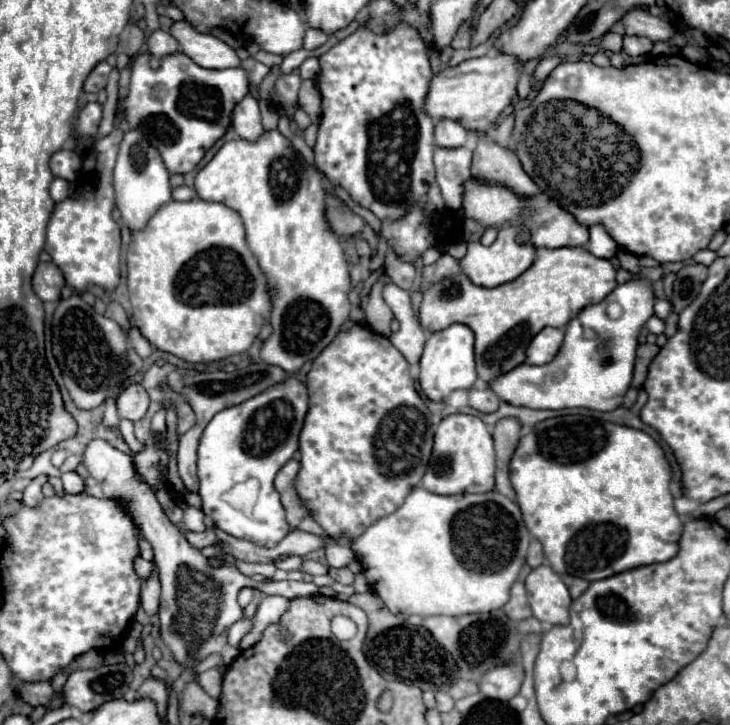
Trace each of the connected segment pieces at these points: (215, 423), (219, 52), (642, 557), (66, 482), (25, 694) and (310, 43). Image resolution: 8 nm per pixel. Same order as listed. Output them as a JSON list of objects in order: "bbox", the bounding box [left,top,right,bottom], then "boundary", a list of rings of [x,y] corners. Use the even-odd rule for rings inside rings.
[{"bbox":[197,376,309,546],"boundary":[[[289,376],[283,382],[277,382],[265,388],[263,392],[255,394],[253,398],[217,412],[215,418],[207,424],[197,450],[199,496],[203,500],[203,512],[213,518],[217,528],[221,528],[223,532],[235,538],[259,542],[261,546],[275,546],[275,542],[279,542],[289,532],[283,506],[279,502],[279,494],[273,488],[273,478],[279,472],[279,468],[295,456],[299,448],[299,432],[301,432],[307,408],[309,408],[307,386],[301,380]],[[247,480],[255,480],[259,482],[259,486],[253,486],[249,490],[243,486],[237,486]]]},{"bbox":[169,22,241,70],"boundary":[[[175,22],[169,34],[179,42],[181,52],[203,68],[221,70],[221,68],[235,68],[241,64],[233,48],[229,48],[215,36],[195,32],[187,22]]]},{"bbox":[511,416,683,582],"boundary":[[[559,416],[559,418],[539,422],[527,434],[521,436],[519,446],[511,460],[511,484],[517,492],[517,504],[523,510],[523,520],[527,522],[527,530],[531,532],[531,536],[535,536],[543,544],[543,552],[545,552],[545,558],[549,560],[551,568],[557,574],[571,574],[571,576],[579,576],[589,582],[609,578],[611,574],[619,574],[619,572],[631,570],[635,566],[667,562],[667,558],[673,558],[679,552],[683,522],[673,508],[673,494],[669,490],[671,478],[673,478],[673,468],[671,468],[669,460],[665,458],[663,448],[643,430],[635,430],[635,428],[613,424],[613,422],[599,422],[599,420],[587,420],[587,418],[581,420],[577,416]]]},{"bbox":[61,472,85,494],"boundary":[[[67,472],[61,476],[61,480],[63,480],[63,488],[67,494],[79,494],[85,488],[85,482],[77,472]]]},{"bbox":[17,682,57,706],"boundary":[[[19,682],[19,684],[17,684],[17,690],[19,690],[21,698],[23,698],[25,702],[29,702],[31,706],[45,704],[45,702],[49,702],[51,698],[57,696],[57,692],[51,688],[49,682],[37,682],[37,684]]]},{"bbox":[305,28,329,50],"boundary":[[[307,28],[307,34],[305,34],[305,48],[307,50],[315,50],[319,46],[323,46],[327,42],[329,34],[319,30],[319,28]]]}]

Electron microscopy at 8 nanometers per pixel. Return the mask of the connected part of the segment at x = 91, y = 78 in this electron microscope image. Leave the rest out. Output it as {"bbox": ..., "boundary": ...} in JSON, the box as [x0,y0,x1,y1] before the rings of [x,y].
{"bbox":[85,62,113,92],"boundary":[[[99,62],[95,68],[93,68],[93,72],[87,76],[87,80],[85,80],[85,92],[99,92],[99,90],[103,90],[105,86],[107,86],[107,78],[109,78],[109,72],[111,72],[113,68],[107,64],[107,62]]]}

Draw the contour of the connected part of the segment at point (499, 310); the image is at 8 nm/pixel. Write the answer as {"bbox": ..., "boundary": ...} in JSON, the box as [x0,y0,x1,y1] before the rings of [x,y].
{"bbox":[419,248,615,382],"boundary":[[[539,248],[531,268],[503,286],[487,290],[467,282],[465,274],[453,274],[435,286],[427,286],[419,320],[433,332],[457,322],[467,324],[475,332],[477,374],[489,382],[523,362],[525,348],[539,330],[545,326],[563,328],[575,310],[601,302],[615,286],[615,268],[609,260],[595,258],[585,248]]]}

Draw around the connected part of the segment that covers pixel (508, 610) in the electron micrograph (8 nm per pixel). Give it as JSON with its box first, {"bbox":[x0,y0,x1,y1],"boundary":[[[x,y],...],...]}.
{"bbox":[503,580,531,622],"boundary":[[[517,580],[513,584],[511,598],[509,598],[507,606],[503,606],[503,610],[513,622],[519,622],[519,620],[525,620],[525,618],[531,616],[531,608],[529,608],[529,602],[527,602],[527,590],[525,590],[523,582]]]}

